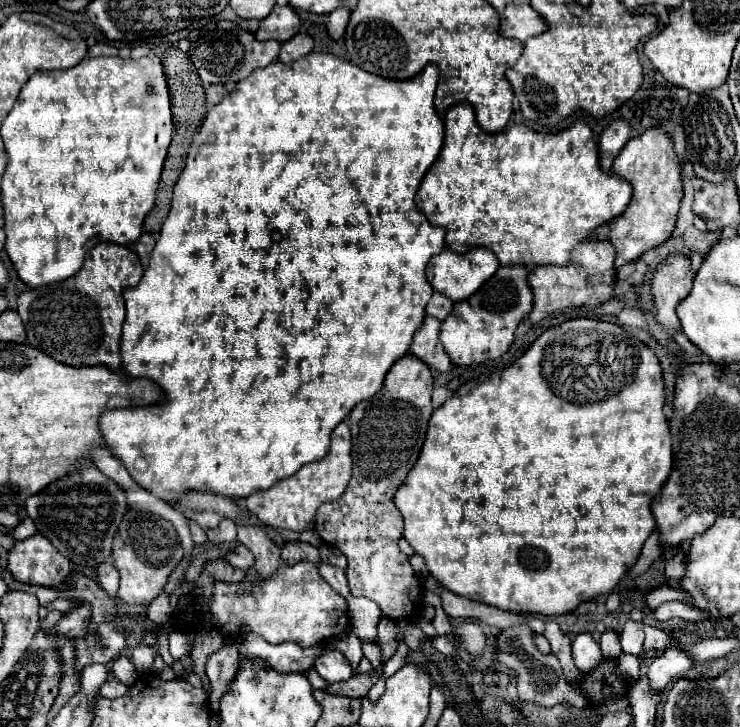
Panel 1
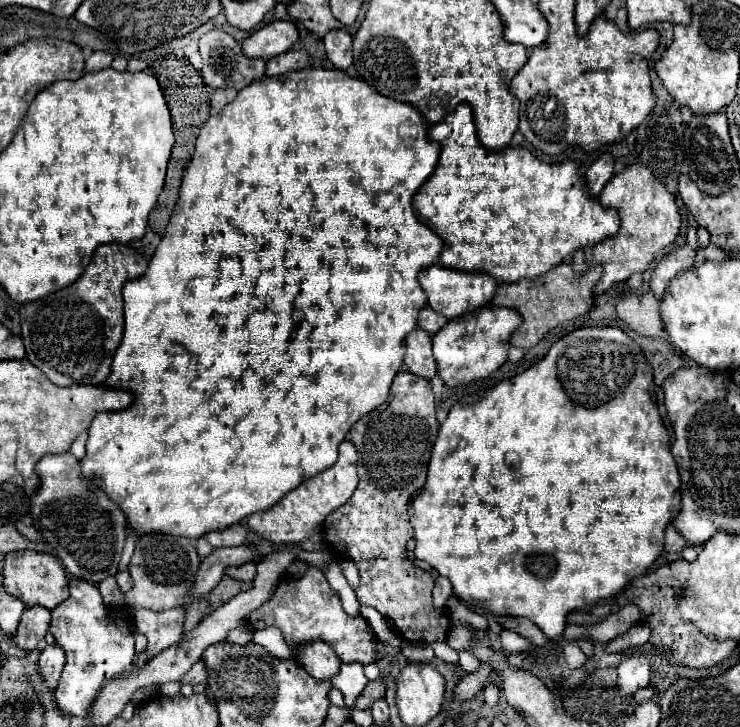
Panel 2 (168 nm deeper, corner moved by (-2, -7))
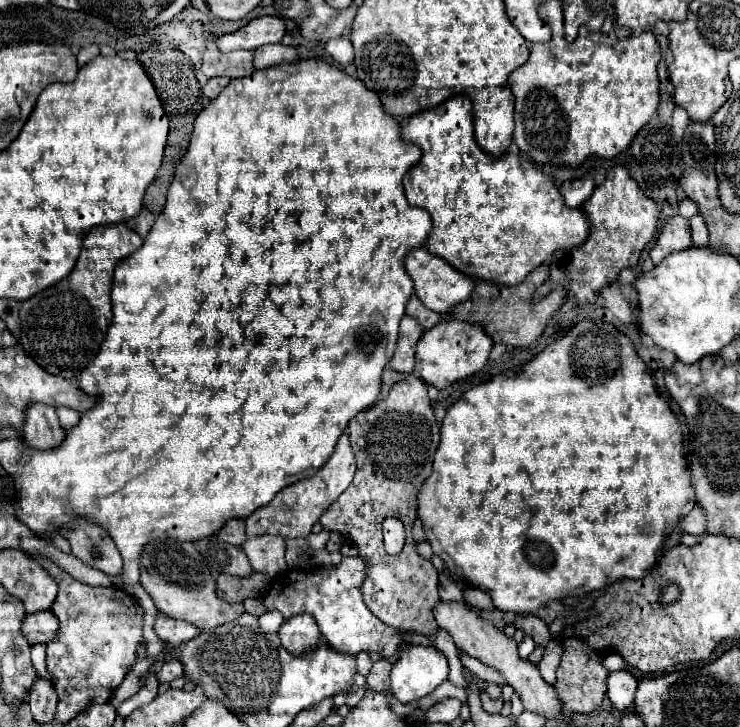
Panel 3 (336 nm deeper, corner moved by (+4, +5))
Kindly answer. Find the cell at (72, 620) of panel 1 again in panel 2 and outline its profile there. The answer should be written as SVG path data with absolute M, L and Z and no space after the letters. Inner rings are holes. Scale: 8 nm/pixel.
M50 644L40 652L40 660L38 660L38 668L40 674L48 680L50 688L54 690L58 684L58 678L62 674L64 668L64 660L66 660L66 652L58 646L58 644Z

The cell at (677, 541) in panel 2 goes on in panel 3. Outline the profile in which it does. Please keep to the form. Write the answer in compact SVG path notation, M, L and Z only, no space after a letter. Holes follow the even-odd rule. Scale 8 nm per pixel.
M694 506L692 512L680 520L680 524L686 534L694 534L694 536L706 534L706 516L698 506Z

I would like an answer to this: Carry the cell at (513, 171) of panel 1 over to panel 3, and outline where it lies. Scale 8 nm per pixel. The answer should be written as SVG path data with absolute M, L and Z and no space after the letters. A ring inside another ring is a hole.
M452 96L444 104L422 110L410 118L402 128L402 138L420 146L422 158L420 164L414 164L404 176L404 192L412 206L426 208L432 216L432 230L424 244L428 252L440 256L466 276L516 286L554 252L580 246L588 236L588 220L582 210L564 208L560 190L552 184L552 178L526 156L486 156L472 136L473 121L473 105L468 96Z

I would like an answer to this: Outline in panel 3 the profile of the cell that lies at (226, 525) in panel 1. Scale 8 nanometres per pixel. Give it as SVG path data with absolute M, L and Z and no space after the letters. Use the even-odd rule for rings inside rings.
M228 520L228 524L218 532L218 538L234 544L234 546L242 546L246 542L246 534L244 534L244 520Z

